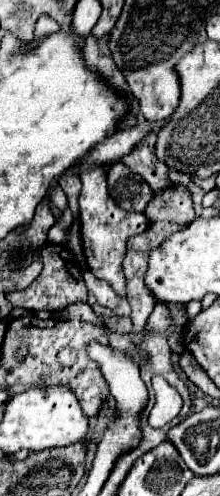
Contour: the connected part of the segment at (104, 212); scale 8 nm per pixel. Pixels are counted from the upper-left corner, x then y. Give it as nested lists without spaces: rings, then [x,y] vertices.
[[[101,165],[93,169],[79,169],[79,177],[83,189],[79,193],[79,225],[81,225],[81,239],[83,239],[83,253],[87,257],[89,269],[95,277],[105,279],[121,297],[125,297],[125,281],[121,263],[127,251],[127,239],[149,229],[149,219],[145,213],[131,213],[119,209],[107,189],[107,171],[111,165]]]

